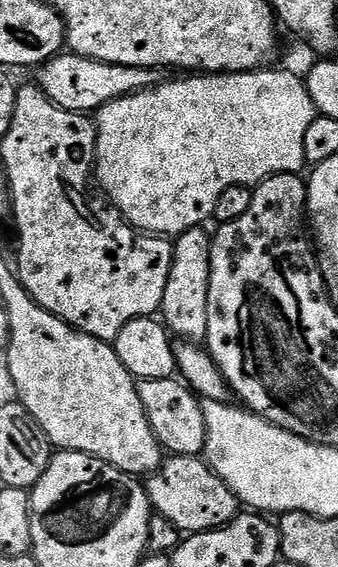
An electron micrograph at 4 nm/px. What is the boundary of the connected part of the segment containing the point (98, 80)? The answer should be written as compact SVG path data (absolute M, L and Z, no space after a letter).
M61 52L39 67L38 85L41 92L51 102L58 104L58 108L75 114L91 115L114 100L137 94L140 90L151 90L152 87L159 86L162 81L160 73L159 69L151 66L110 64L71 52Z

